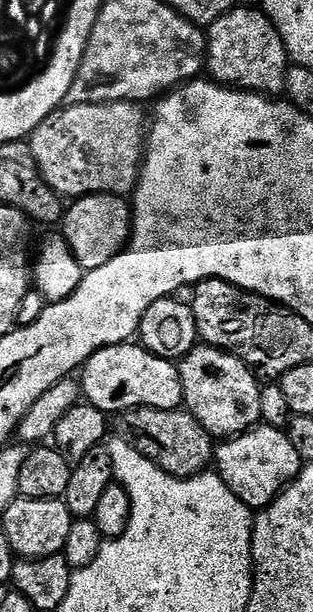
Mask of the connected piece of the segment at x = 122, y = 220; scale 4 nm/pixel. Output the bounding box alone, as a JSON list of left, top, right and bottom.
[61,196,133,272]

